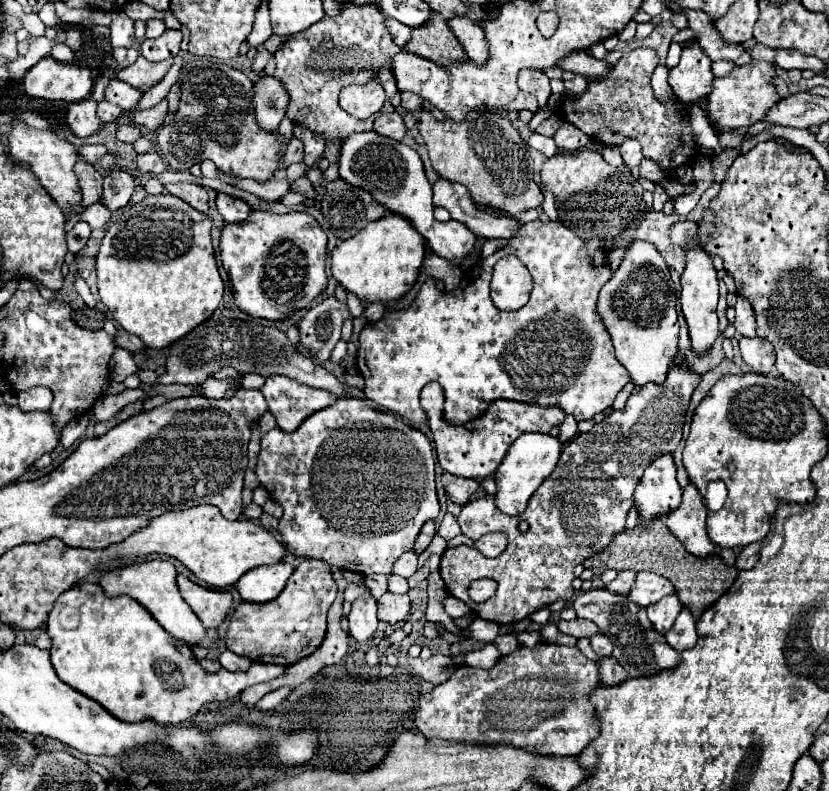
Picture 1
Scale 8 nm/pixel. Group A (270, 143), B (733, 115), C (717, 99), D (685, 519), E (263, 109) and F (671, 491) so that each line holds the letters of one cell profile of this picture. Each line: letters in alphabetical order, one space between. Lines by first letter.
A
B C
D
E
F

